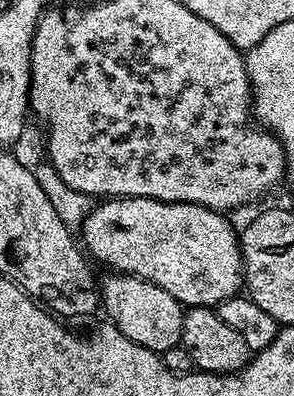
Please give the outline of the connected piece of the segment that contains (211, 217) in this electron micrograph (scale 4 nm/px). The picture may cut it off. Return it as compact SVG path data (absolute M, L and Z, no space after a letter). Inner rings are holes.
M109 198L100 201L83 221L81 242L92 259L95 257L97 261L111 266L107 268L112 271L136 274L146 282L157 284L157 288L165 288L165 292L169 292L169 296L173 296L185 308L215 308L219 303L236 297L245 286L239 234L227 218L230 217L226 213L210 210L201 204L162 202L152 198Z

